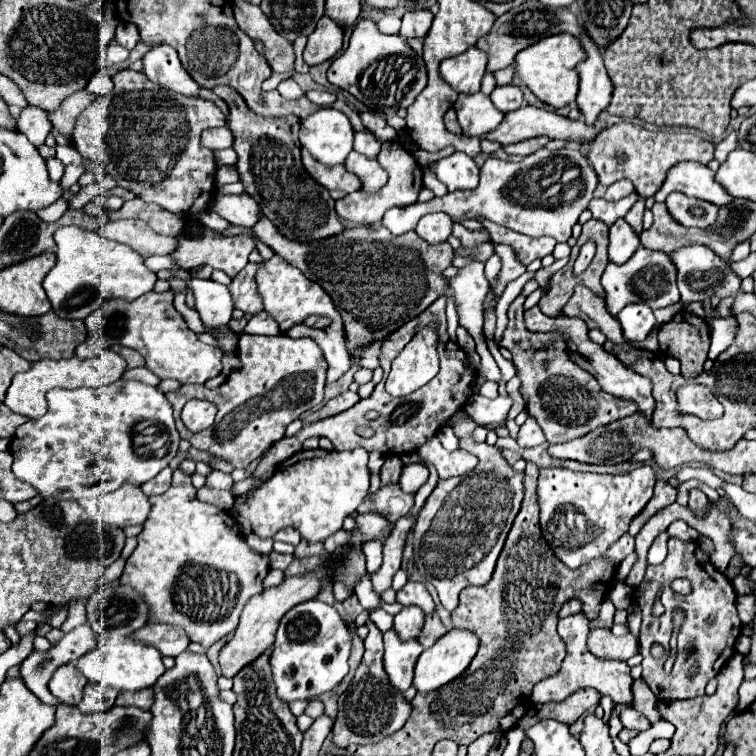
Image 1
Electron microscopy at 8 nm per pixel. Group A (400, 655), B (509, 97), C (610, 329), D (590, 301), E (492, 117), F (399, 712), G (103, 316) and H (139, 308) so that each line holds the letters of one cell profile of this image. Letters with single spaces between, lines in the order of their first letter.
A
B
C D
E
F
G H

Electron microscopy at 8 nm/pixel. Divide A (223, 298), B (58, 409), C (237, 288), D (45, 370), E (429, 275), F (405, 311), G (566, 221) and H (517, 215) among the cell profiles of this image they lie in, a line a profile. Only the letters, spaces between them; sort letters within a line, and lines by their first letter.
A
B
C
D
E F
G H

